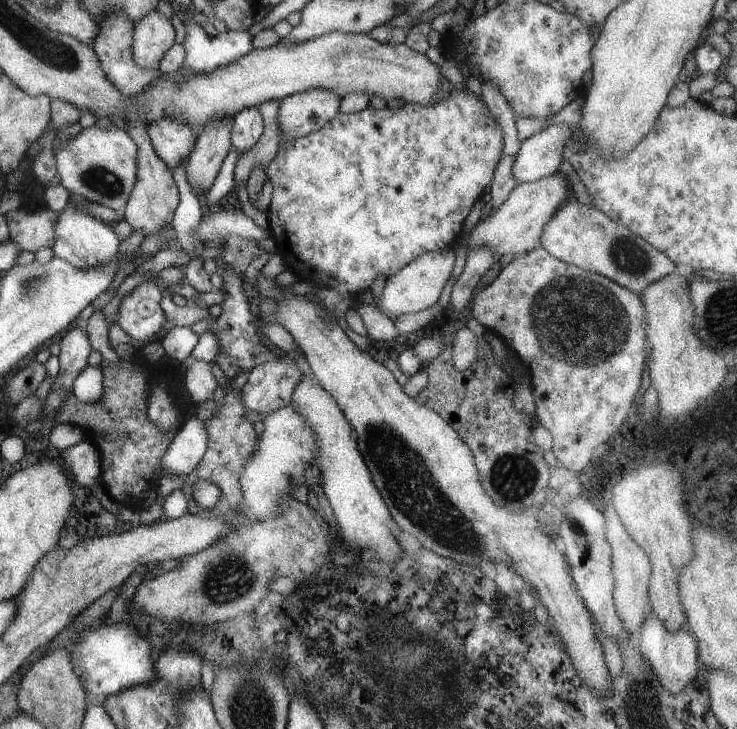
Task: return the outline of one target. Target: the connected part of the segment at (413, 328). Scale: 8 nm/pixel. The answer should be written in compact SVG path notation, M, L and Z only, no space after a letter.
M450 275L440 298L436 301L436 304L433 304L430 308L425 308L424 310L418 311L414 314L403 314L398 316L394 324L396 325L400 336L404 337L409 332L416 332L417 330L420 330L420 328L428 326L432 320L438 318L440 314L443 314L442 311L449 305L454 283L454 278Z

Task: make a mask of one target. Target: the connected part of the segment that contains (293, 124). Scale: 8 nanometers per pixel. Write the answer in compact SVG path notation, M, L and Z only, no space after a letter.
M308 89L282 99L277 112L281 142L293 141L322 128L336 116L341 100L328 89Z

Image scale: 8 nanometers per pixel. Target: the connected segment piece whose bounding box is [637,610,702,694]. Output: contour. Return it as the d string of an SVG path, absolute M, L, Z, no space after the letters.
M652 610L641 624L638 632L638 650L641 651L644 660L654 669L657 677L664 686L668 686L670 692L684 690L698 674L702 664L698 664L698 651L695 638L688 629L680 629L672 633L665 627L665 623L653 614Z

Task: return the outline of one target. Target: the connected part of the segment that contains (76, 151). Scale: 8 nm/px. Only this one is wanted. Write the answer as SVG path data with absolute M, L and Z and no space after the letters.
M94 124L82 129L55 154L56 170L61 185L68 192L81 194L88 200L123 213L138 180L137 152L138 145L122 125L115 124L109 130L101 130Z

